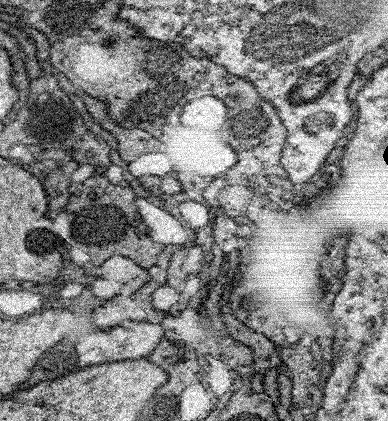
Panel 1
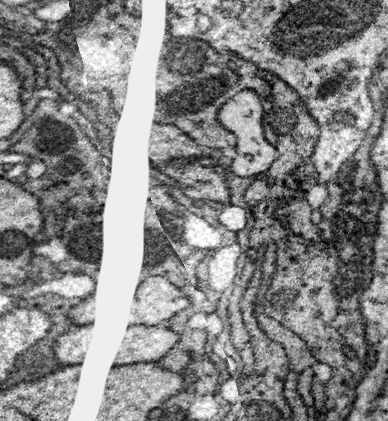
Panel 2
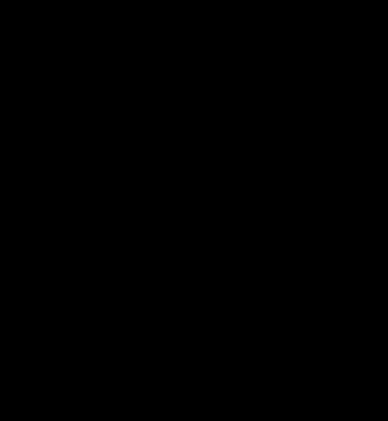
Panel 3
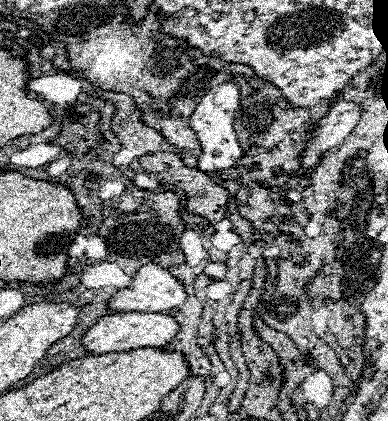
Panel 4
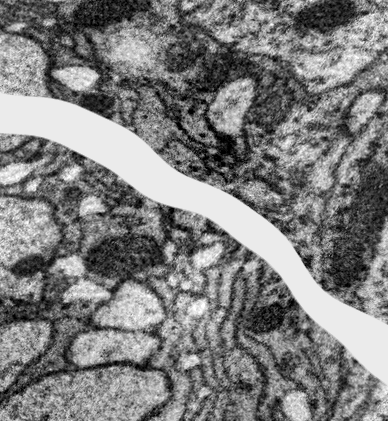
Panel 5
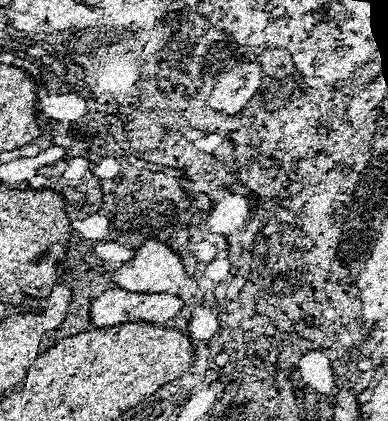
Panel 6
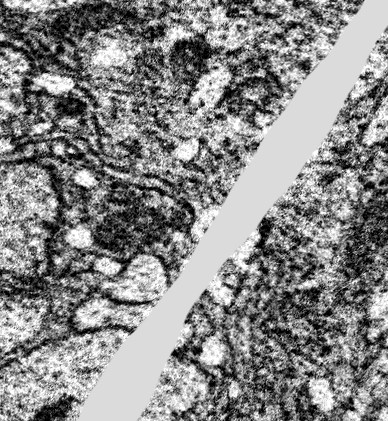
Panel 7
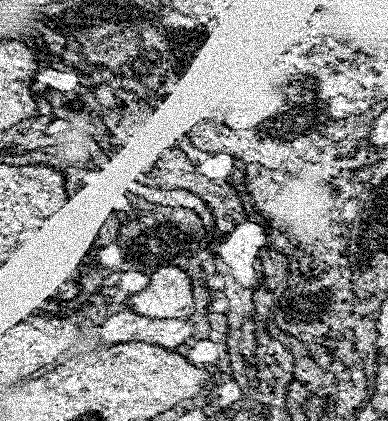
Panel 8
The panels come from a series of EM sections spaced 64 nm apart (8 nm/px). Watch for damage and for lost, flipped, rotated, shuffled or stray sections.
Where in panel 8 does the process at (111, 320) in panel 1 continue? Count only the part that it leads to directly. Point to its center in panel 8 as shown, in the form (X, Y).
(168, 296)

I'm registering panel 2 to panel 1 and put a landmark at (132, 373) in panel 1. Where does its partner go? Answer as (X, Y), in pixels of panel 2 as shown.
(136, 378)

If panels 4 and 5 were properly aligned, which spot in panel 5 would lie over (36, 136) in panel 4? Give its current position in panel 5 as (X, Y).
(13, 151)

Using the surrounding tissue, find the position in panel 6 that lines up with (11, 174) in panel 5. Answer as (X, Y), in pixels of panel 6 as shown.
(18, 169)

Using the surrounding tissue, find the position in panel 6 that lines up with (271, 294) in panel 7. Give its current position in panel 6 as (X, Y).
(260, 269)

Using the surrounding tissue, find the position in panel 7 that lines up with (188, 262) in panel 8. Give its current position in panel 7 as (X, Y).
(166, 246)

